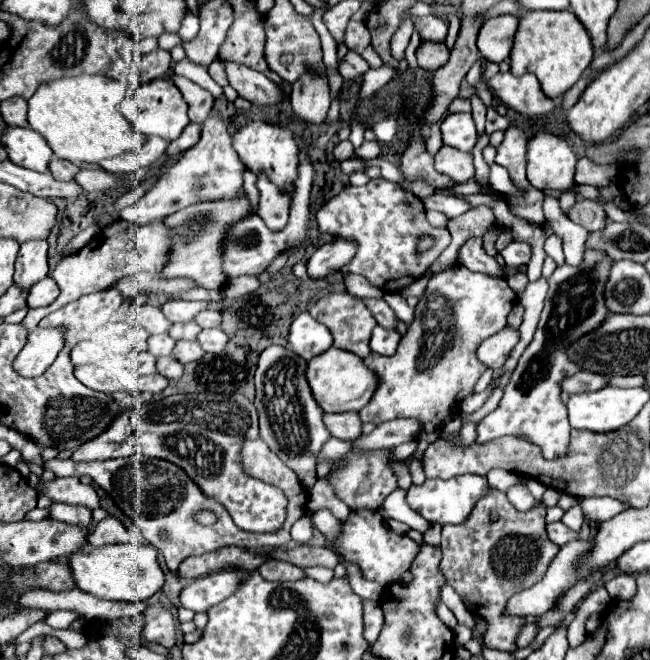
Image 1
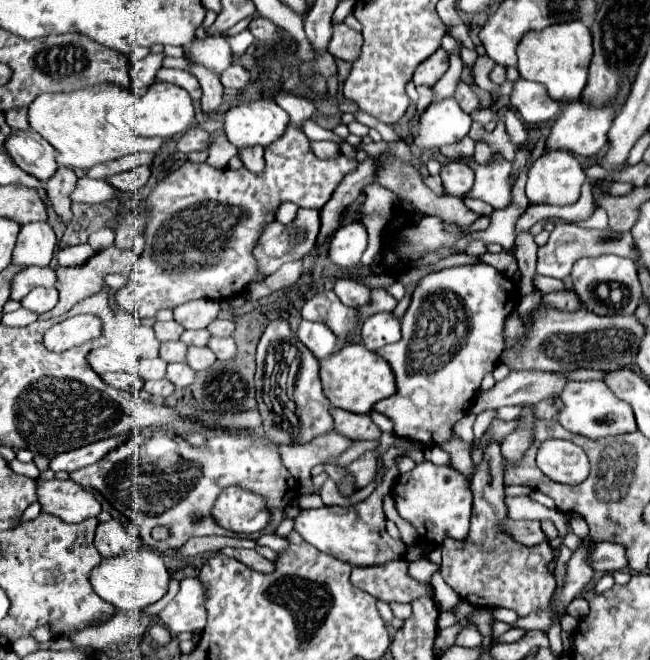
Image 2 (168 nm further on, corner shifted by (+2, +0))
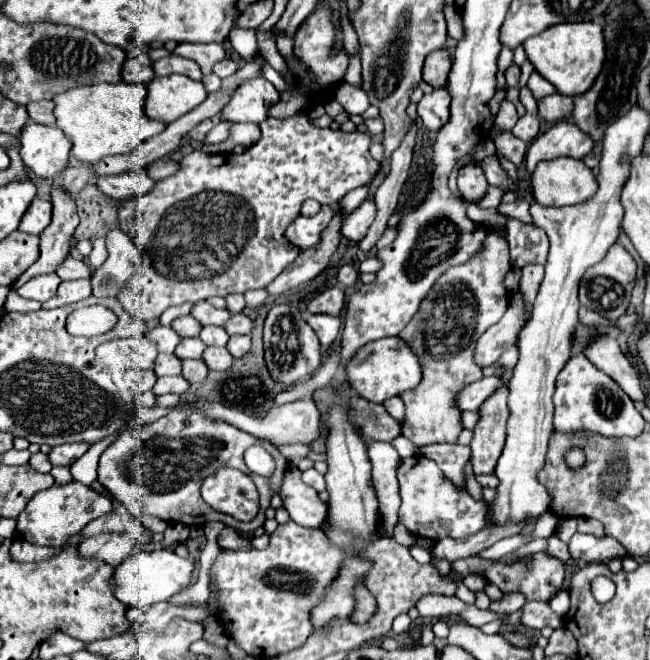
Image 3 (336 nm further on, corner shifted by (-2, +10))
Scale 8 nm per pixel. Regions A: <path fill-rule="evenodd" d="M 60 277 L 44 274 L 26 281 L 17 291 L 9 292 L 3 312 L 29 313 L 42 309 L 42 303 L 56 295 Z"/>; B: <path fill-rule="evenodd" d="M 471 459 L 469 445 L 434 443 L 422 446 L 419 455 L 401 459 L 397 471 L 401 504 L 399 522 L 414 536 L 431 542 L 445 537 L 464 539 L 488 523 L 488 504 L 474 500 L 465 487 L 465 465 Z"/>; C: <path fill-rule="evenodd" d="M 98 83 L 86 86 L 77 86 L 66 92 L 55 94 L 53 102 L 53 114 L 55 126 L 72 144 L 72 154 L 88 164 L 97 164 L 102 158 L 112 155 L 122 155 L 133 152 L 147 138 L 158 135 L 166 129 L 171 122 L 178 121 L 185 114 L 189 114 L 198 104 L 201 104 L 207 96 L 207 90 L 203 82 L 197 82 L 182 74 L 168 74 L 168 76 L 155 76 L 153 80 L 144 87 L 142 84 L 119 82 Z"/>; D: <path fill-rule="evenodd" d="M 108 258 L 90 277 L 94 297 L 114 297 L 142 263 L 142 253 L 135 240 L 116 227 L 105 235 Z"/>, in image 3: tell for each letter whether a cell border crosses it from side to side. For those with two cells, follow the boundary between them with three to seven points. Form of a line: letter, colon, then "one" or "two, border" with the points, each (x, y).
A: two, border (16, 291), (23, 297), (37, 300), (41, 303)
B: two, border (419, 455), (429, 457), (451, 481), (464, 487)
C: two, border (147, 87), (143, 100), (145, 115), (150, 119), (167, 124)
D: one

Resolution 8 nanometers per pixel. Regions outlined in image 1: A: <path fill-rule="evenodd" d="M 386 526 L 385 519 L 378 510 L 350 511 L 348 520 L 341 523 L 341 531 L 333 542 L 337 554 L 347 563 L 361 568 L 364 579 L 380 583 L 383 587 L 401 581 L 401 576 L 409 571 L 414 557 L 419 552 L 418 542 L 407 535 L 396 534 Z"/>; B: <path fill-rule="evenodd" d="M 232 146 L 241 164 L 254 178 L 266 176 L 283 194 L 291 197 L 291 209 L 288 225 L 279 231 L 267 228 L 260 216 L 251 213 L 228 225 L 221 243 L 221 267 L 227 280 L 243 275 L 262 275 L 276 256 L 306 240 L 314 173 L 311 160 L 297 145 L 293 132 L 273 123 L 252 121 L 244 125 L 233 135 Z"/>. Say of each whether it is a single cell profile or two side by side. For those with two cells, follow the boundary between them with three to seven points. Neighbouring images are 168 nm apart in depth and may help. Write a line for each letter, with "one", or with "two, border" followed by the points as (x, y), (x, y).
A: one
B: two, border (300, 150), (298, 153), (298, 175), (291, 197)

